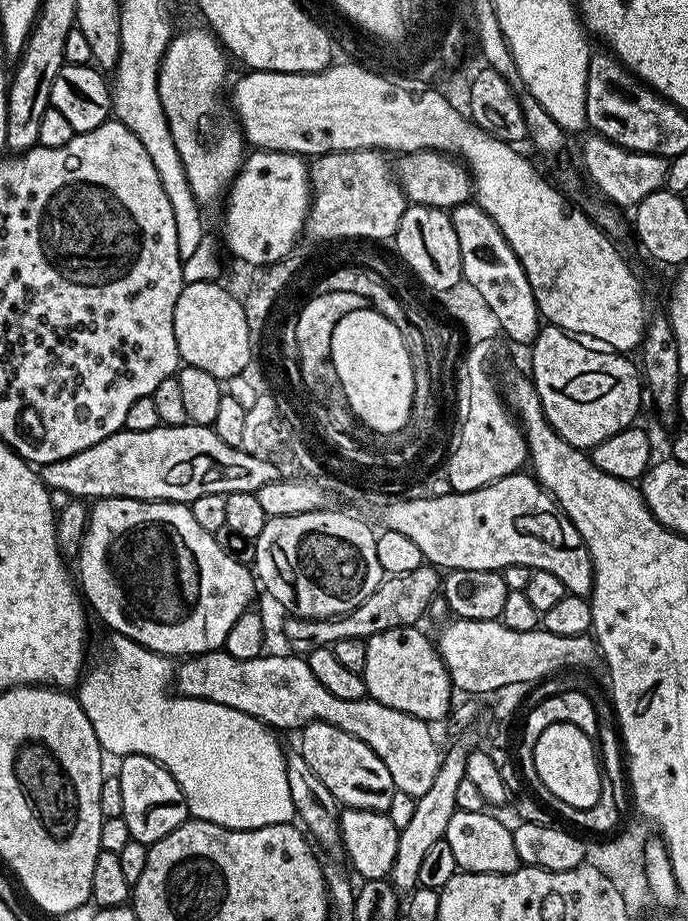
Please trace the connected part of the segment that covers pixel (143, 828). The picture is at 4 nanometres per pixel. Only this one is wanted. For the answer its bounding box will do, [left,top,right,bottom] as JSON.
[118,756,189,846]

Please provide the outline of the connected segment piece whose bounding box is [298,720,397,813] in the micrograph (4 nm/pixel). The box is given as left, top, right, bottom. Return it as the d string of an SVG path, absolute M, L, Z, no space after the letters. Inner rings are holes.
M316 720L313 724L305 724L299 733L298 751L306 758L306 766L326 782L326 790L334 794L337 804L344 808L357 808L371 812L387 813L390 798L397 792L394 778L390 778L390 770L386 770L386 762L366 746L354 734L346 734L338 726L330 726L324 720Z

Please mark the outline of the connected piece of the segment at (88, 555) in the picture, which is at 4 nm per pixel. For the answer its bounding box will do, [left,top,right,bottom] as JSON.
[78,496,258,658]

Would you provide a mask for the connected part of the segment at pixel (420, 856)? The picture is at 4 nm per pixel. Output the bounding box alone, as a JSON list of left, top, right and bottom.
[390,748,468,894]

